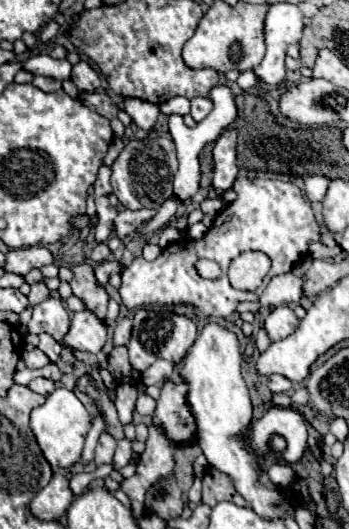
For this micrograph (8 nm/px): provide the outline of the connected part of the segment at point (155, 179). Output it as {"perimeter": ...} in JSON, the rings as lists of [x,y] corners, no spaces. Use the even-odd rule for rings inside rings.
{"perimeter":[[[156,137],[144,141],[130,141],[120,157],[112,165],[112,189],[118,201],[126,209],[142,209],[142,207],[160,207],[166,199],[172,197],[172,177],[178,171],[176,145],[172,139]]]}

